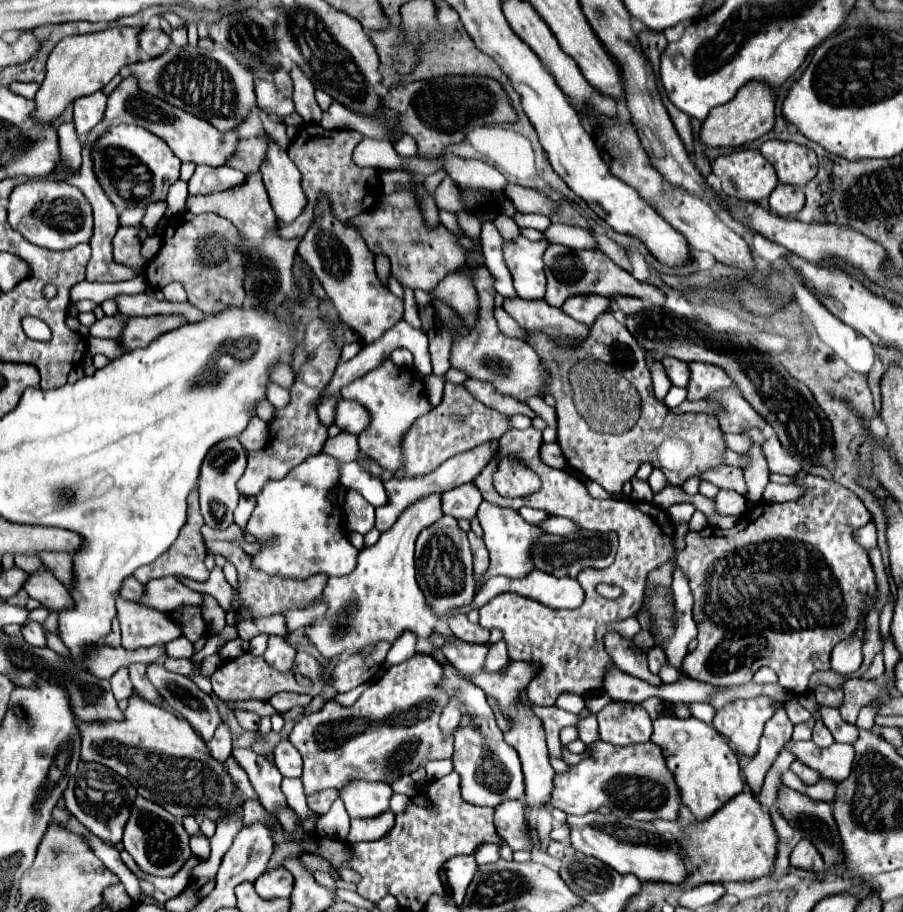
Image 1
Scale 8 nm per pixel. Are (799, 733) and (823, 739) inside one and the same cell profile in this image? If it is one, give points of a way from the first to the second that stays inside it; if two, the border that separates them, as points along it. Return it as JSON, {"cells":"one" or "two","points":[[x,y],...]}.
{"cells":"two","points":[[811,741],[812,732],[814,730],[814,724],[816,722],[816,719]]}

